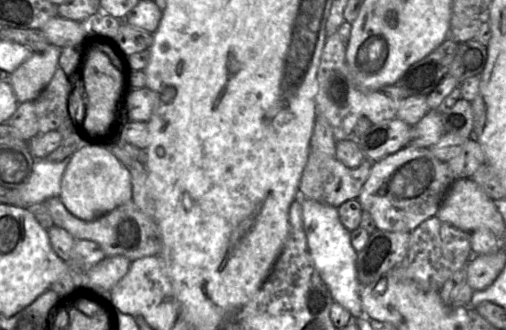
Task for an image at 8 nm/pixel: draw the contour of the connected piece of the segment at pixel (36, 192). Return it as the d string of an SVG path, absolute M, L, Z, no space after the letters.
M70 157L60 162L50 162L45 158L35 159L28 182L17 188L22 206L28 207L36 203L43 203L51 197L59 197L61 193L61 179Z

